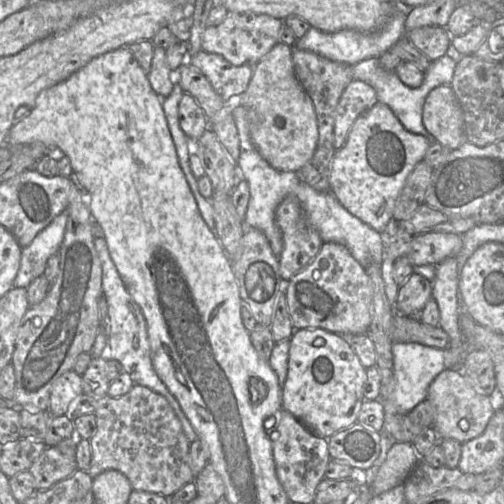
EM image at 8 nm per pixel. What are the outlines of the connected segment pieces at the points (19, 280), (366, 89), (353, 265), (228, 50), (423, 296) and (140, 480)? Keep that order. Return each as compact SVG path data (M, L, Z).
M65 209L27 247L22 248L14 287L27 288L35 278L44 275L48 258L59 252L68 216L68 209Z
M353 79L346 86L336 107L333 141L335 150L345 144L355 120L377 102L376 91L369 84Z
M323 243L314 259L285 283L294 329L322 328L335 334L366 334L371 323L373 288L366 269L343 245Z
M228 11L219 25L205 28L201 38L201 48L203 51L223 56L232 65L254 66L279 42L282 25L283 20L267 14Z
M412 273L398 289L395 309L408 317L419 320L419 314L432 297L432 283L420 274Z
M135 384L128 393L120 397L105 395L98 398L94 414L97 431L91 439L88 439L91 446L91 462L87 473L92 478L106 470L117 470L128 478L133 490L165 497L171 497L185 484L194 481L195 477L190 468L190 442L165 397L145 386Z

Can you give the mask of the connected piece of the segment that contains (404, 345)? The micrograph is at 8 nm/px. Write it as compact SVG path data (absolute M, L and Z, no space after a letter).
M412 342L392 343L395 378L394 405L399 414L406 414L426 399L428 387L434 378L445 369L443 350Z

